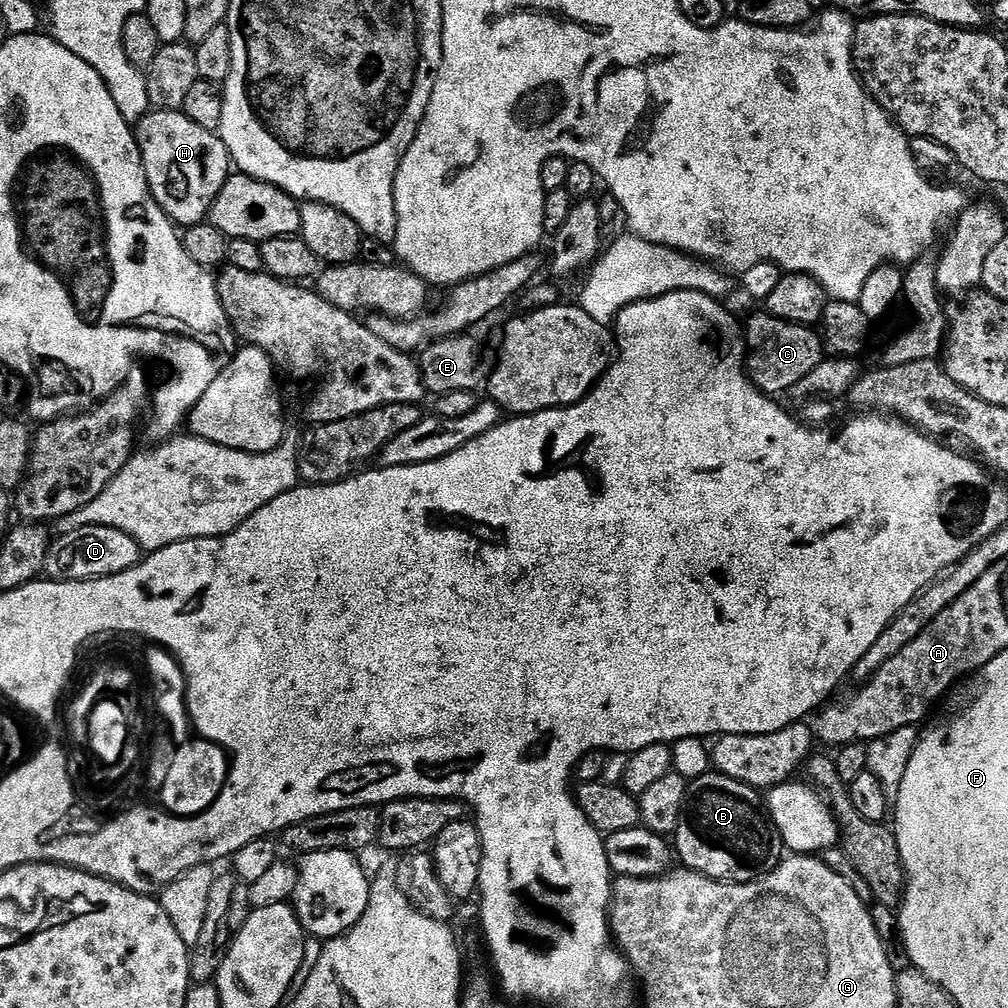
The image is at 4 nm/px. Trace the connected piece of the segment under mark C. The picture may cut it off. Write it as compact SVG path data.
M771 314L752 316L748 320L748 329L744 332L744 344L748 347L748 357L742 360L742 368L753 386L765 394L787 393L814 366L818 366L825 355L821 337L816 336L811 327L803 324L791 324Z

